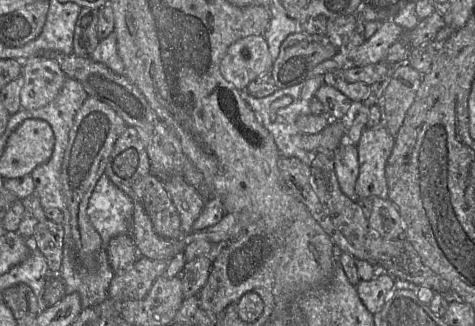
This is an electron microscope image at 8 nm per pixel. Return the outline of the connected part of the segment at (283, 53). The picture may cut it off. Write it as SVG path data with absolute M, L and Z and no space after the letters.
M295 32L282 42L269 73L277 89L287 88L308 79L314 67L340 52L327 35Z

